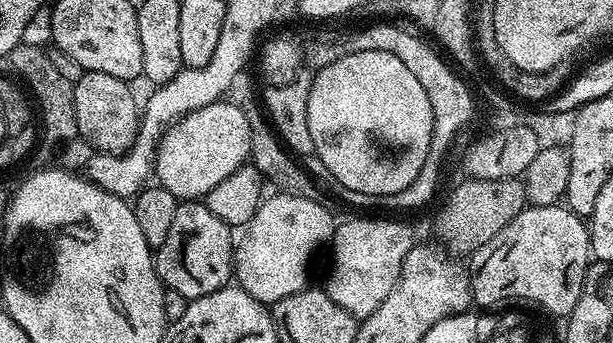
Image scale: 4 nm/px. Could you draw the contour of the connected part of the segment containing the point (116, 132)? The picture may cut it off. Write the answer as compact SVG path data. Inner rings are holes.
M94 70L82 73L78 77L77 81L73 83L73 103L75 104L75 124L77 125L77 133L79 135L80 141L90 142L93 145L92 149L99 154L126 154L127 151L131 148L131 144L135 140L137 135L137 128L139 125L139 98L133 95L134 87L128 82L119 80L115 76L107 76L107 72L95 72Z

